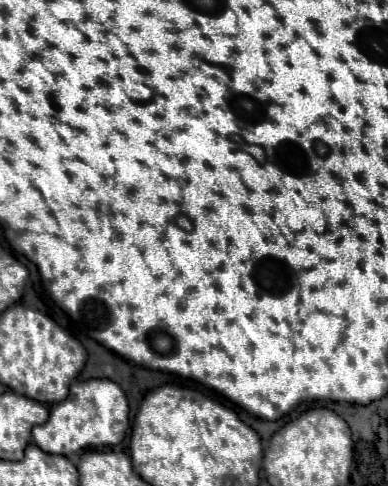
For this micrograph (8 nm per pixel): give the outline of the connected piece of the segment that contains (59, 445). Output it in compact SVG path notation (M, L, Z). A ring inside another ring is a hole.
M89 379L73 383L69 397L51 407L47 423L33 427L33 441L45 453L69 455L89 447L117 445L119 441L123 441L127 429L129 405L123 389L111 379Z

